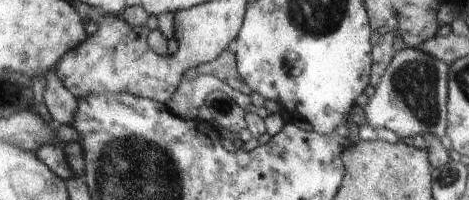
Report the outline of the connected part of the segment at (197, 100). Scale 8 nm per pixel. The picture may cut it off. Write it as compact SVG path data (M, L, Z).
M198 74L195 79L180 79L178 89L172 98L164 105L173 113L183 119L196 119L198 110L205 104L208 94L221 91L227 94L240 108L247 110L252 100L248 94L230 87L222 80L206 74Z

